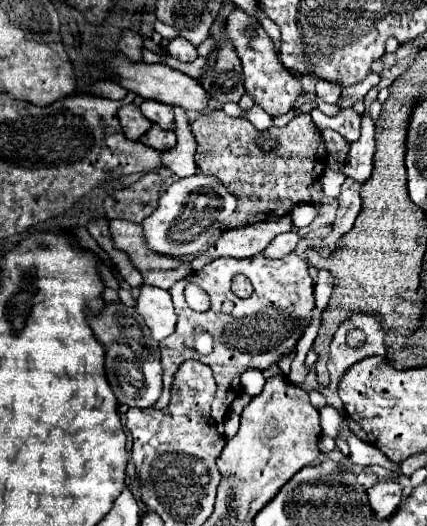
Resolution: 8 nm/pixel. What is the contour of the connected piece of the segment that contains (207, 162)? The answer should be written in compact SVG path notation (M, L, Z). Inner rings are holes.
M210 109L192 123L192 133L198 141L196 165L200 173L218 177L238 203L236 215L222 225L224 231L282 217L290 213L296 203L310 201L308 187L326 169L328 151L308 113L294 117L286 127L258 131L246 117L230 117L220 109ZM256 139L272 139L276 149L264 151Z

